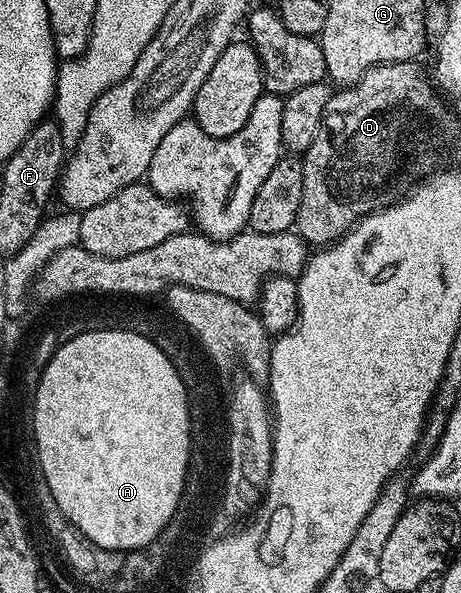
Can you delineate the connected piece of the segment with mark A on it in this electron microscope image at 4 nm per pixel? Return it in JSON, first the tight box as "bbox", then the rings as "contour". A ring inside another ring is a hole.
{"bbox":[36,333,188,548],"contour":[[[117,333],[85,334],[78,340],[71,340],[67,347],[46,366],[42,389],[38,394],[36,429],[38,433],[38,458],[44,459],[46,483],[52,484],[54,499],[60,500],[62,514],[67,514],[70,522],[78,525],[78,530],[86,533],[86,538],[100,540],[107,548],[133,548],[144,544],[144,540],[154,538],[156,528],[168,520],[172,504],[176,504],[176,492],[180,492],[180,472],[184,472],[184,444],[188,444],[188,432],[184,432],[184,402],[180,388],[174,382],[171,370],[166,370],[166,361],[142,339],[133,335]]]}

